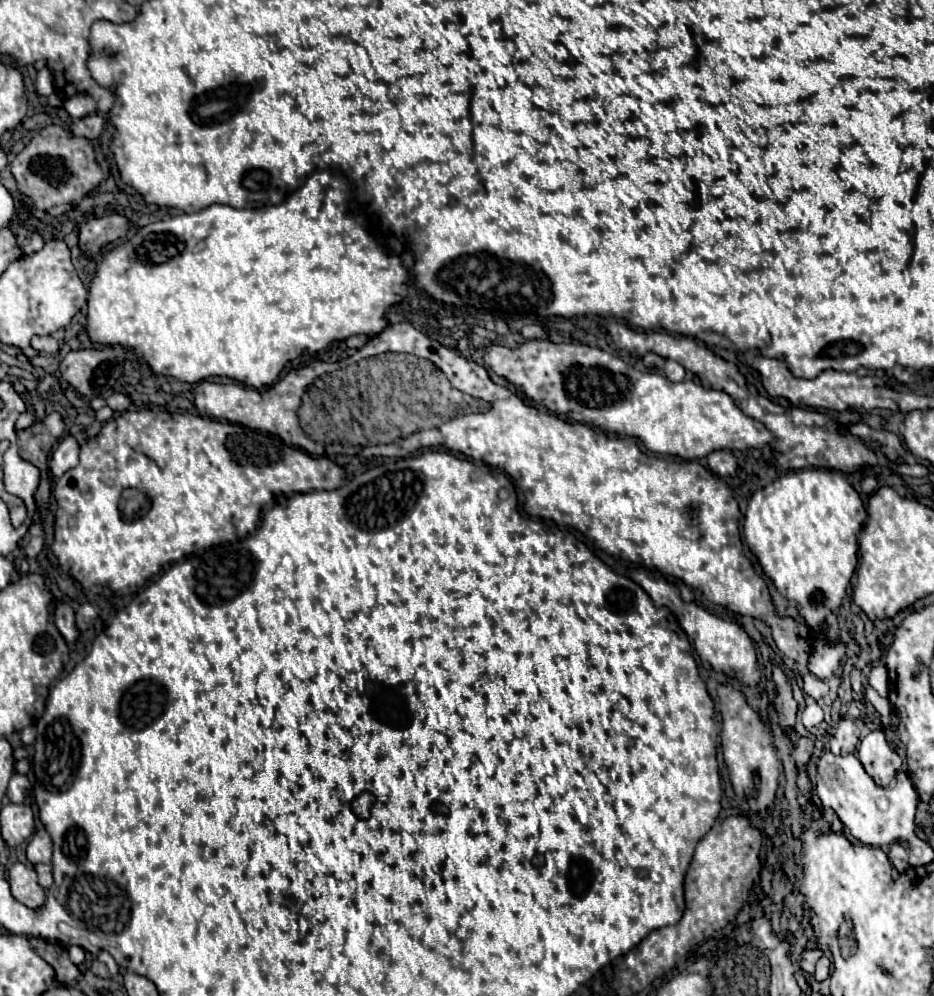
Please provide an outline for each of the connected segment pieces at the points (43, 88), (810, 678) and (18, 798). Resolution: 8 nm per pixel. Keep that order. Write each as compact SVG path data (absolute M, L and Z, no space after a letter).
M41 68L37 72L37 78L35 78L35 88L41 96L49 96L55 92L55 86L53 86L53 74L49 68Z
M805 674L803 676L803 690L805 690L805 694L809 694L815 700L819 700L819 696L827 696L829 694L829 686L823 680L815 678L813 674Z
M15 772L15 774L11 776L9 788L7 788L7 796L11 798L11 802L17 802L17 804L25 802L25 796L27 796L29 790L31 790L29 778L27 778L25 774L17 774L17 772Z

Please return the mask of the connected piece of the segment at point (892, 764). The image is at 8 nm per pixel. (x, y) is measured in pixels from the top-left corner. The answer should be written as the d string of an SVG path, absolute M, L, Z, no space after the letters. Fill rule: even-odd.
M873 730L867 734L857 748L857 756L877 786L887 786L901 766L901 758L889 746L883 730Z

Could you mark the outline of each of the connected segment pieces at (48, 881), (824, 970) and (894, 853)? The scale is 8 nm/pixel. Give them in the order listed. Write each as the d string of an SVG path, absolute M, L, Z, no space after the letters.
M35 864L33 866L35 868L35 872L37 872L37 876L39 876L39 884L47 890L47 888L51 888L51 884L53 884L53 874L51 874L51 864Z
M823 956L819 962L817 962L817 970L815 970L815 980L825 980L825 978L829 978L829 974L831 974L831 960L827 958L827 956Z
M895 842L889 846L889 860L897 870L905 870L909 866L907 862L907 848L901 842Z

